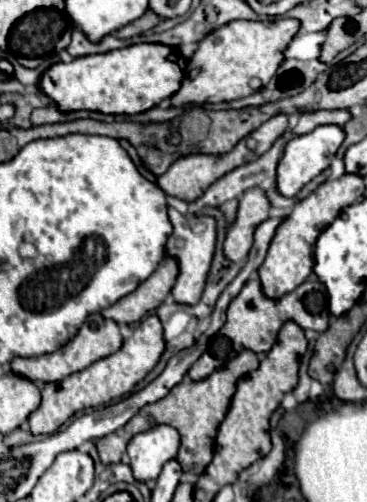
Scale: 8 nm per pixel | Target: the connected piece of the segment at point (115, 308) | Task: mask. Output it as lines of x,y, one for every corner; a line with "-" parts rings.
164,257
158,269
144,283
140,283
136,291
116,301
112,307
100,311
100,315
116,321
118,325
138,323
144,315
162,305
162,301
168,297
172,289
172,283
176,281
176,275
178,275
176,261
172,257

